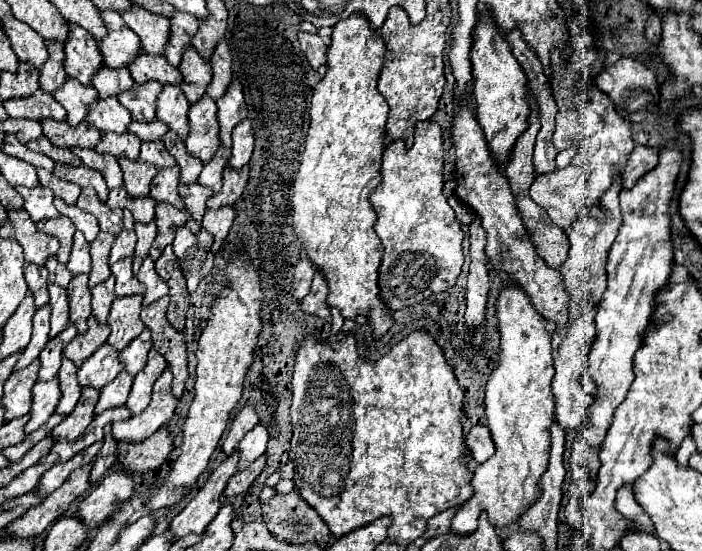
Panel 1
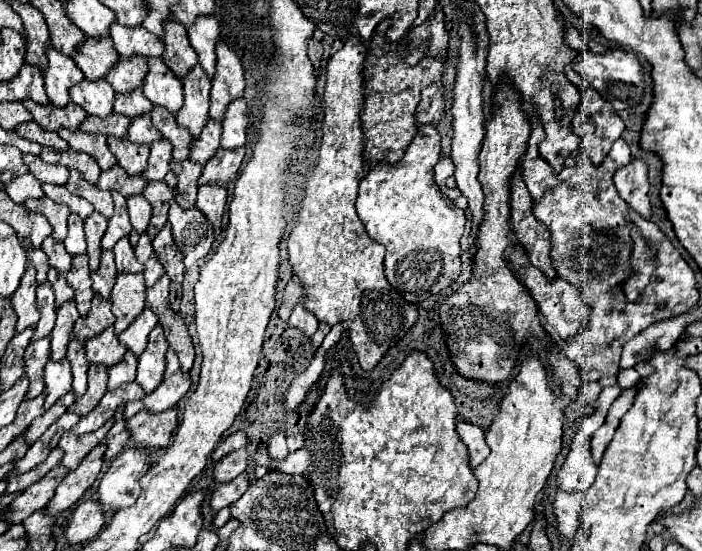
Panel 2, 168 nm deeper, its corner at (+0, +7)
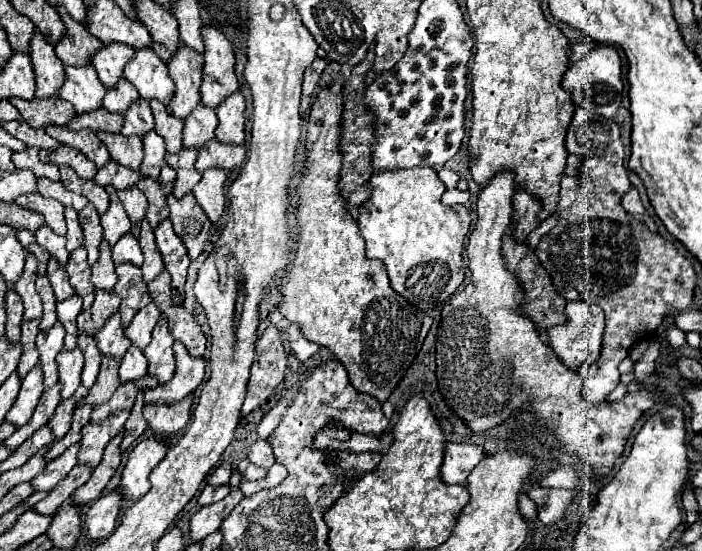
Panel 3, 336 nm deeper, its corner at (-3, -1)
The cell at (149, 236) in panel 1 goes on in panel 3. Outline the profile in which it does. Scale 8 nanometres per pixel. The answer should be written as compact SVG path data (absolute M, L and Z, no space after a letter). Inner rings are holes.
M130 187L124 191L118 191L118 197L132 221L132 229L130 233L138 239L140 237L140 223L146 217L146 209L148 209L148 201L144 197L144 193L138 187Z

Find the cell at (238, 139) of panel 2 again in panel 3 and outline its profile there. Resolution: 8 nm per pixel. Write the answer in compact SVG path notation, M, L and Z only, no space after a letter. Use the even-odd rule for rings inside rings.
M238 91L230 95L222 105L216 109L218 115L218 129L216 139L226 145L244 145L246 133L244 133L244 95Z

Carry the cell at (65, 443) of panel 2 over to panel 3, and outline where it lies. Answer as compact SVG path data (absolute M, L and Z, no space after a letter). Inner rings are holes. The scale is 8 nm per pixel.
M130 411L114 413L114 417L110 417L110 421L102 421L102 425L88 423L80 433L82 439L80 439L78 463L88 465L88 467L96 467L102 459L102 453L104 453L104 447L108 445L108 441L114 439L124 429L128 415L130 415Z

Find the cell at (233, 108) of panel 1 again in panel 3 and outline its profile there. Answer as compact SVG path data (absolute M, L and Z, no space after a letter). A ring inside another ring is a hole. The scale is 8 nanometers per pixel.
M204 27L204 73L202 73L202 105L216 109L226 97L240 91L234 73L234 51L230 41L214 27Z

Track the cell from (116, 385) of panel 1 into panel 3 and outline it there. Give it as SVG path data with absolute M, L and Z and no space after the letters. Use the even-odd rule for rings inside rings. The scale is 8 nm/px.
M132 345L120 361L120 383L124 385L124 383L136 381L144 375L146 375L146 357L144 357L142 349Z

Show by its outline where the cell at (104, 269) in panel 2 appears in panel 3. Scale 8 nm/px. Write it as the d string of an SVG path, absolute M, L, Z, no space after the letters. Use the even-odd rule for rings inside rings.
M106 241L100 245L100 259L92 265L92 285L102 291L112 291L116 283L116 271L112 261L112 251Z

